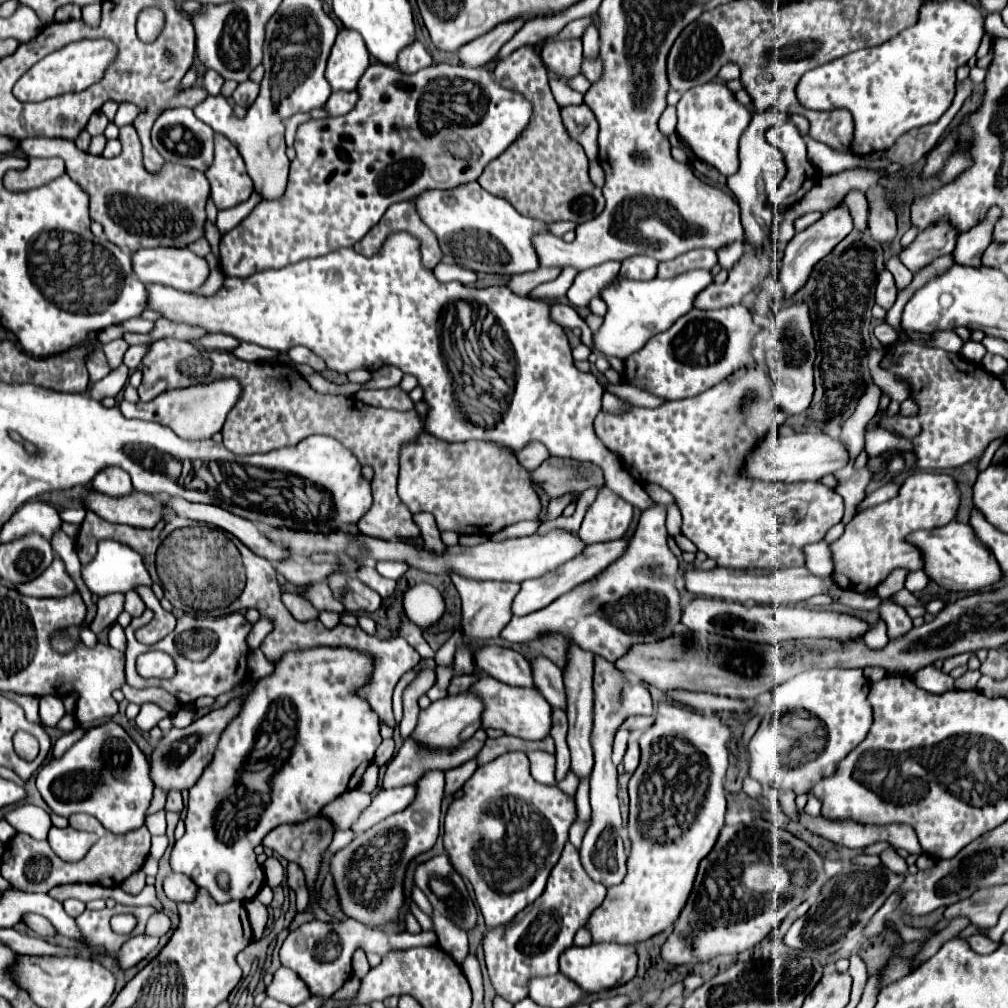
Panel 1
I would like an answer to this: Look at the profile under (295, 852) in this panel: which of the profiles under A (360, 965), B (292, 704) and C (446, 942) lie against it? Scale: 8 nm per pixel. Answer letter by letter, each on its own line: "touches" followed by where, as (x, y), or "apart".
A: apart
B: touches (286, 823)
C: apart

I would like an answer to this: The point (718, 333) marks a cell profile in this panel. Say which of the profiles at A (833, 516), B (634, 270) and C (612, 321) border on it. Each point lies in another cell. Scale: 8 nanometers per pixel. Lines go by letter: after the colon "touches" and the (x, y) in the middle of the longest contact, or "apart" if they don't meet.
A: touches (714, 384)
B: apart
C: touches (656, 334)

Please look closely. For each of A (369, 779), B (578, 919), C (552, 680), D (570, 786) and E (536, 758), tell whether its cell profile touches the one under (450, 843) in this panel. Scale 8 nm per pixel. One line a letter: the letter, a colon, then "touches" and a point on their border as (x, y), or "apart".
A: apart
B: touches (538, 896)
C: apart
D: touches (563, 790)
E: touches (533, 776)

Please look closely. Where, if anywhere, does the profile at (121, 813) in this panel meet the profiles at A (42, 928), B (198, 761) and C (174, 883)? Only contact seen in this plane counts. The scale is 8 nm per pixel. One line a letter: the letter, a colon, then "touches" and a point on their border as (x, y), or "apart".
A: apart
B: touches (148, 771)
C: apart

